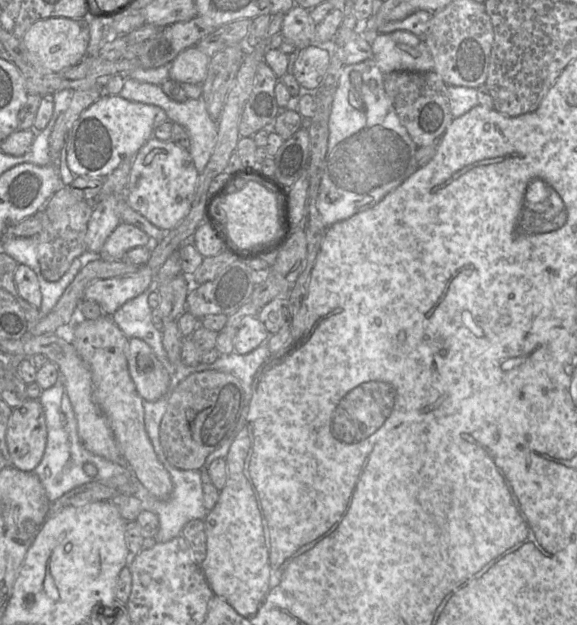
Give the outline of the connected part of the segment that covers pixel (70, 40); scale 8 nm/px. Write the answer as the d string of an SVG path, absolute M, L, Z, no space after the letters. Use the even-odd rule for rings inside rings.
M52 17L36 21L21 39L27 49L27 59L37 72L56 73L80 62L87 54L89 43L89 27L87 20L75 20L65 17Z

